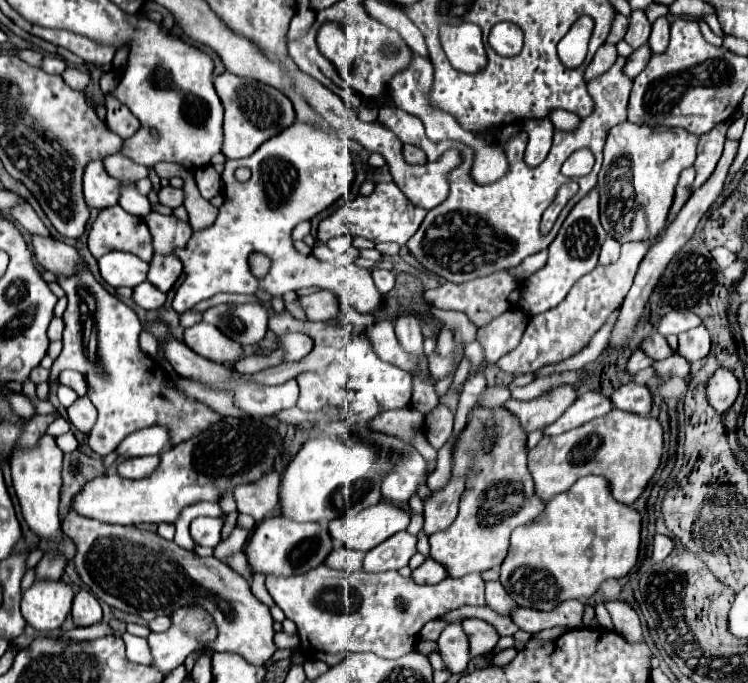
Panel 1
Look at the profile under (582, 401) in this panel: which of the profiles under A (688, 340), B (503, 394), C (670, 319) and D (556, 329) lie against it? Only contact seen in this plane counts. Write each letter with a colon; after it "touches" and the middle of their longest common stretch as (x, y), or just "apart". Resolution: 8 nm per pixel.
A: apart
B: apart
C: apart
D: apart

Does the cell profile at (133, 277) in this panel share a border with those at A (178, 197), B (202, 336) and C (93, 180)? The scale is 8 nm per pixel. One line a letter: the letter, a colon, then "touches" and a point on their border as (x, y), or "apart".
A: apart
B: apart
C: apart

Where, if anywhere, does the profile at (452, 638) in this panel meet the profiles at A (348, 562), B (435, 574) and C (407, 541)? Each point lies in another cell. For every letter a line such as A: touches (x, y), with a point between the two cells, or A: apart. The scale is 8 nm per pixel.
A: apart
B: apart
C: apart

